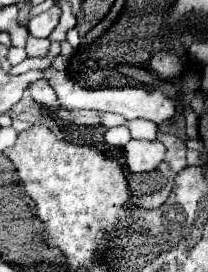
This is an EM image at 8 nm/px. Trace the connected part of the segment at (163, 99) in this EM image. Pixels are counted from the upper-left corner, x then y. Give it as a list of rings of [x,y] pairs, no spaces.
[[[46,69],[46,81],[50,87],[58,93],[58,99],[62,105],[70,105],[70,109],[98,109],[98,111],[110,111],[110,113],[120,113],[126,119],[148,119],[156,125],[168,121],[174,117],[176,107],[174,101],[168,99],[162,91],[144,91],[140,87],[124,87],[124,89],[82,89],[76,85],[66,73],[58,73],[54,69]]]

